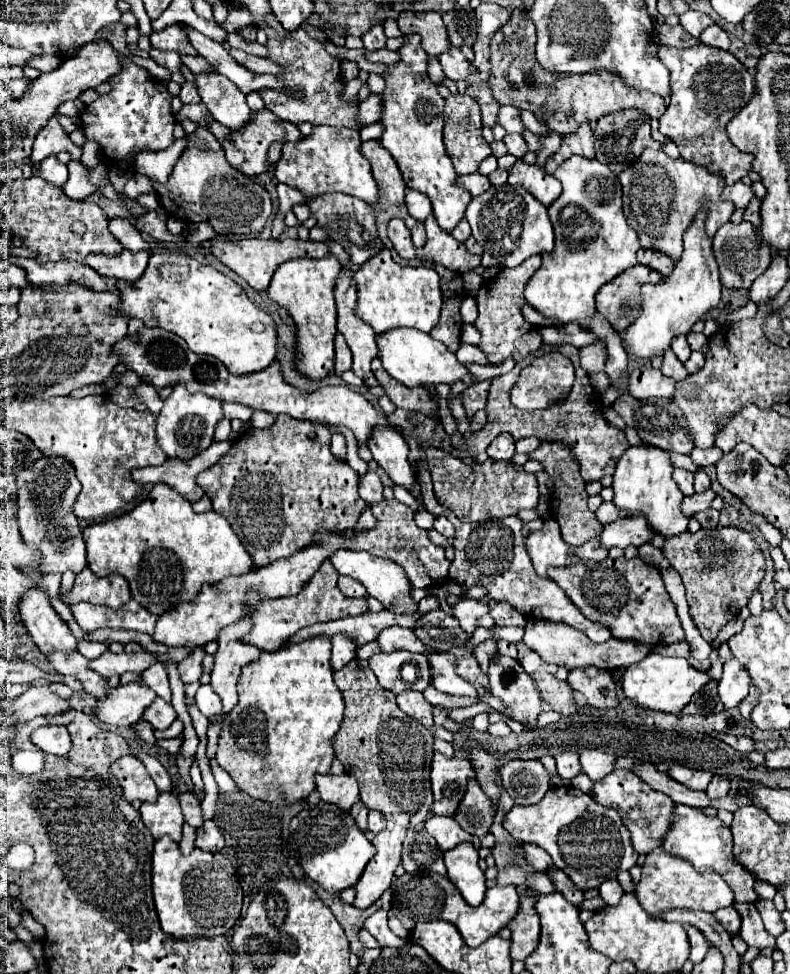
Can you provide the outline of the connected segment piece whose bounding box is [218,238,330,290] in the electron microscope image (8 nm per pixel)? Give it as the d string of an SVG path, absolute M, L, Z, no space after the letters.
M248 238L248 240L238 240L238 242L230 242L230 240L218 240L218 260L222 264L226 264L230 270L234 270L238 276L242 276L246 280L248 286L252 286L254 290L266 290L276 268L288 260L294 258L322 258L330 254L328 246L324 242L312 242L312 240L256 240L256 238Z

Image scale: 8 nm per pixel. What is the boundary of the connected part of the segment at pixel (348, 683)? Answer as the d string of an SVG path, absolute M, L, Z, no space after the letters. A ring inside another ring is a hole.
M354 658L342 670L334 672L334 682L346 702L344 720L332 738L334 756L342 762L344 770L358 780L362 802L386 818L386 830L378 836L370 836L376 856L368 862L356 884L356 900L352 906L368 908L384 894L394 878L406 830L418 826L418 822L426 822L432 808L430 762L434 756L434 738L420 722L402 714L396 696L386 694L386 690L378 686L366 660Z

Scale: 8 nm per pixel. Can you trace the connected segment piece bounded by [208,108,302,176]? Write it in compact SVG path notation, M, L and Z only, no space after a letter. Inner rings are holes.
M258 110L252 112L250 122L246 122L242 128L238 130L230 130L218 122L214 122L214 118L208 122L208 130L216 136L216 140L220 142L220 146L224 148L226 160L230 166L234 166L236 170L240 170L244 176L256 176L268 170L268 148L272 142L298 142L302 138L302 134L298 132L298 128L286 120L276 118L270 110Z

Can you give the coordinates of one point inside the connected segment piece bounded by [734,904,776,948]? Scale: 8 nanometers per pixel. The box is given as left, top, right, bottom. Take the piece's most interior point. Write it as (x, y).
(753, 931)

